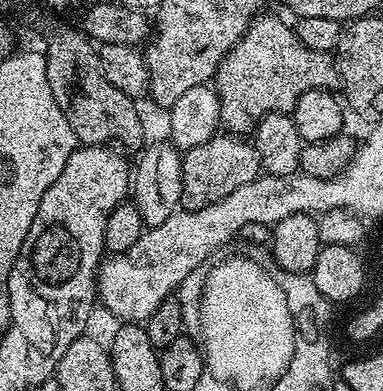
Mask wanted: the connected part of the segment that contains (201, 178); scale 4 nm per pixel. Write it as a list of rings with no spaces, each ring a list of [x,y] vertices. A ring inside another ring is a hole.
[[[240,135],[211,137],[206,143],[198,143],[198,147],[187,150],[183,158],[182,195],[183,204],[188,209],[201,209],[218,199],[226,199],[230,191],[246,187],[246,183],[250,183],[262,173],[259,152],[255,144]]]

